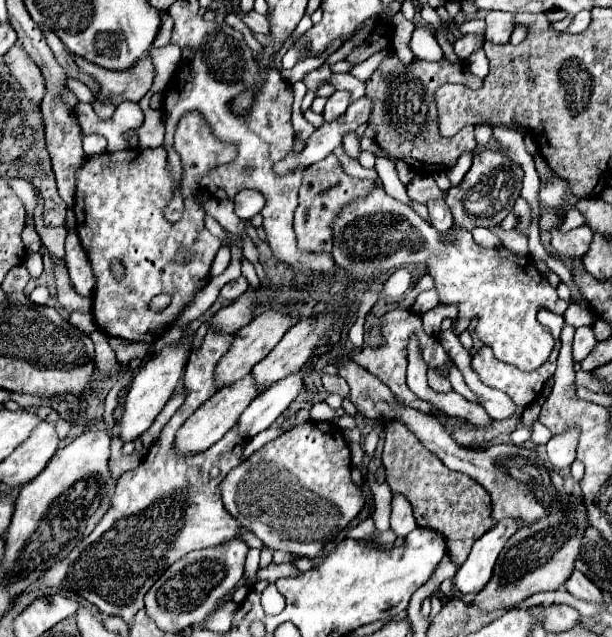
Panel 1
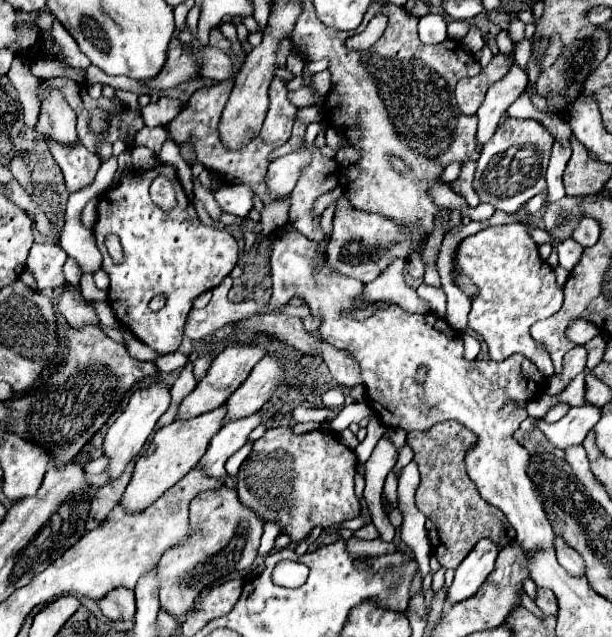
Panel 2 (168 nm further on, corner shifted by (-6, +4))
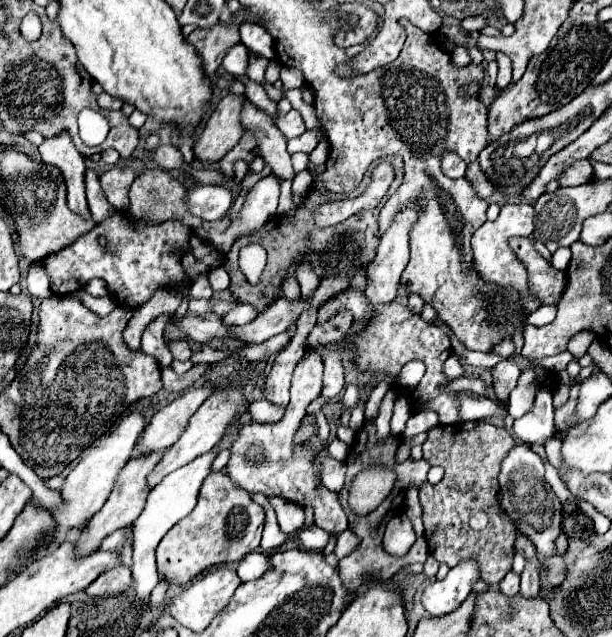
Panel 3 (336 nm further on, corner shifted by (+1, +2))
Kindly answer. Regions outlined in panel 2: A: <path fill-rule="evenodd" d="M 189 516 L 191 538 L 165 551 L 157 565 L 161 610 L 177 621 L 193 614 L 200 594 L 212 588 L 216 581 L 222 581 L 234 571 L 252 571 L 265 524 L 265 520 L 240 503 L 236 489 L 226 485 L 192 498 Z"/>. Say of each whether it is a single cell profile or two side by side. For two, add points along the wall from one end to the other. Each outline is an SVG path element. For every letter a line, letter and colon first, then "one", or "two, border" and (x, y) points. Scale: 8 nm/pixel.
A: one

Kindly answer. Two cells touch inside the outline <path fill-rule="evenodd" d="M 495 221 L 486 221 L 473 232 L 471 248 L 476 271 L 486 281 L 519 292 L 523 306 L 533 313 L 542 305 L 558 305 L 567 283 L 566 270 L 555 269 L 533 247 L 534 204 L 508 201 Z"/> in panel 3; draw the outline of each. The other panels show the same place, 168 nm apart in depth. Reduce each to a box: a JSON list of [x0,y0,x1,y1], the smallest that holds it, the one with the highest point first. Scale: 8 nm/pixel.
[[471,201,540,313],[510,236,567,306]]

